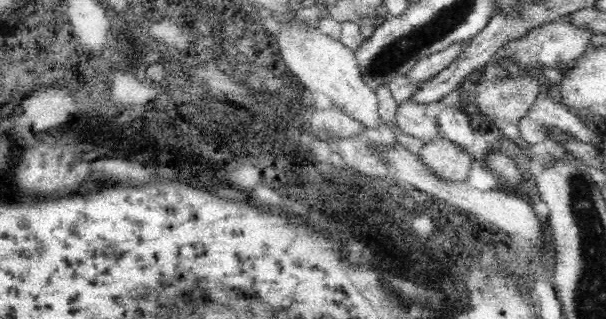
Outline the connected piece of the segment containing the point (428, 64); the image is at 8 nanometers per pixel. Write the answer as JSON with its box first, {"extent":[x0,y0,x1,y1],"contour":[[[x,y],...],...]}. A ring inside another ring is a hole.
{"extent":[404,41,468,83],"contour":[[[468,41],[453,43],[447,49],[430,53],[423,59],[418,59],[417,63],[414,63],[413,67],[404,73],[405,79],[410,83],[421,83],[428,80],[435,72],[447,67],[447,64],[459,53],[459,45],[461,44],[466,46]]]}

